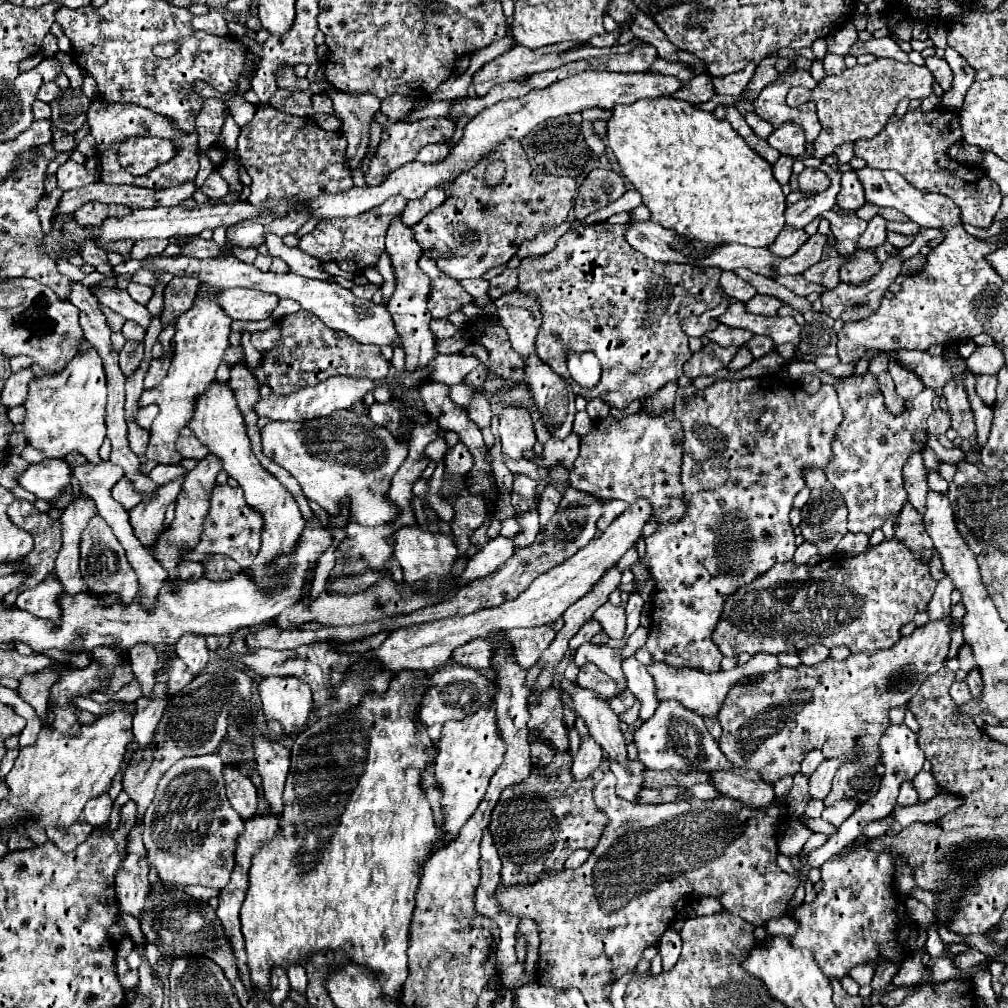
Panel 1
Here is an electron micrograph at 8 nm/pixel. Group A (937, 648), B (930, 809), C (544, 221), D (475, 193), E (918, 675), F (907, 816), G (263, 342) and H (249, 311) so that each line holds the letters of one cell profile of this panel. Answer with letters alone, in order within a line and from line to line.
A E
B F
C D
G
H

